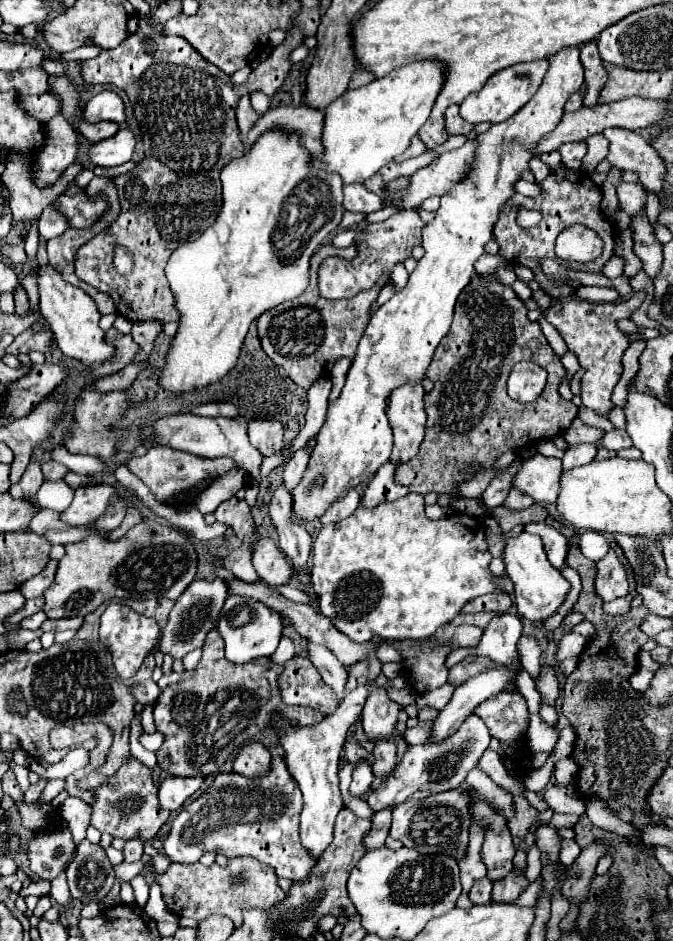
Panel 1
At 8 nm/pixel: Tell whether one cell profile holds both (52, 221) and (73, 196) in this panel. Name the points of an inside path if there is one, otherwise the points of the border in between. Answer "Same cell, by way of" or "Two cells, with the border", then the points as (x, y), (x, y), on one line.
Two cells, with the border (51, 205), (53, 205), (53, 208), (55, 208), (57, 212), (60, 212), (65, 217), (65, 220), (67, 220), (68, 224), (68, 229)

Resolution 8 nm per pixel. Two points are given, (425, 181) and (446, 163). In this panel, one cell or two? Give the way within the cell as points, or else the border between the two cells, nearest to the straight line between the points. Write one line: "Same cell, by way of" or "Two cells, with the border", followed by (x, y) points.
Same cell, by way of (436, 174)

